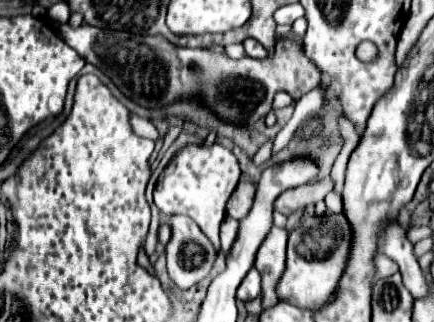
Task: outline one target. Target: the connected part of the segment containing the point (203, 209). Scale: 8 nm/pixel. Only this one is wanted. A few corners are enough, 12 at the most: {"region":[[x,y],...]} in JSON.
{"region":[[188,144],[162,170],[154,204],[218,228],[240,166],[230,148]]}

